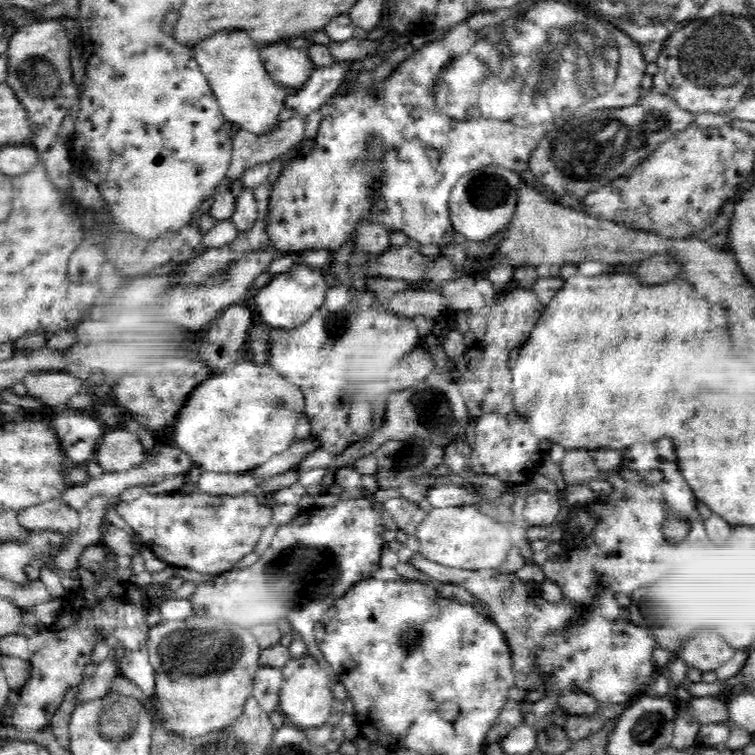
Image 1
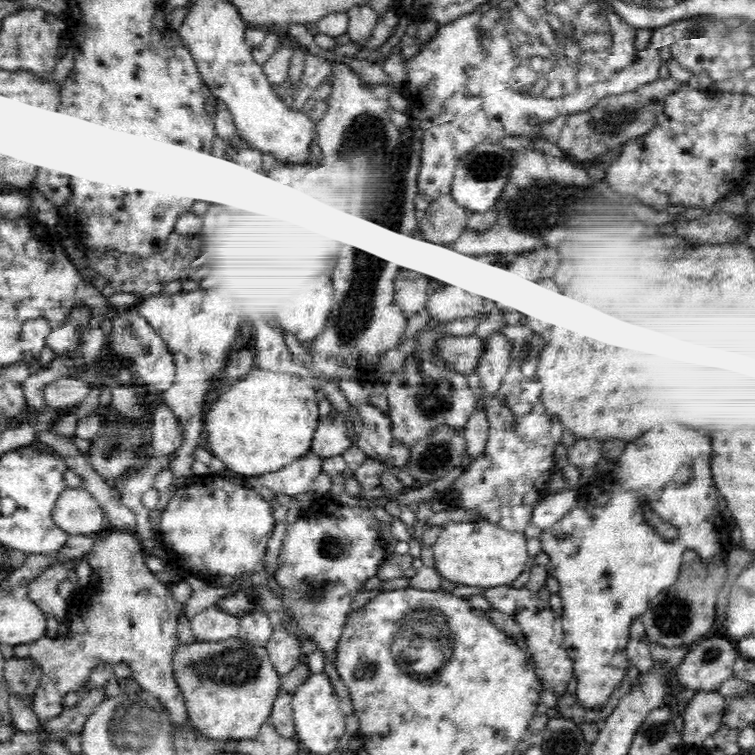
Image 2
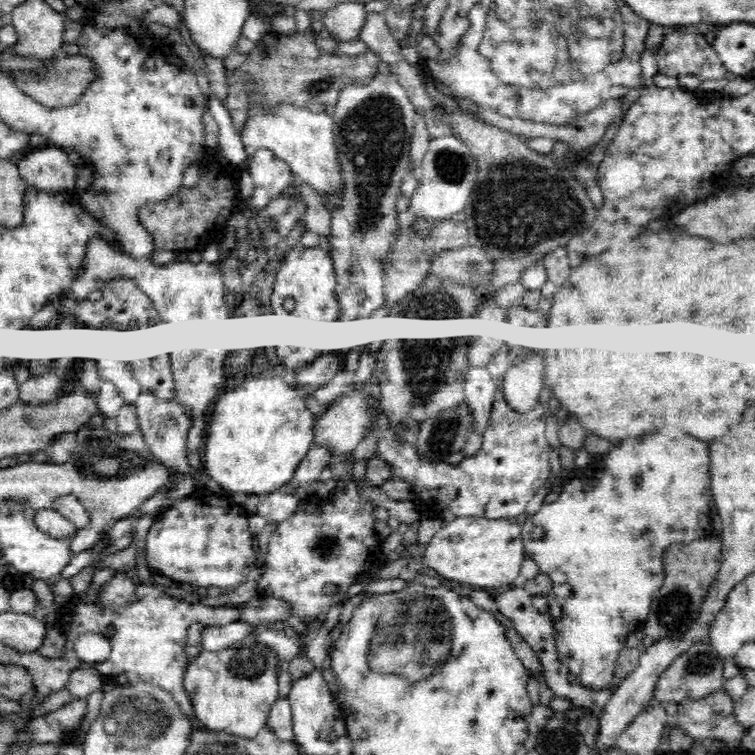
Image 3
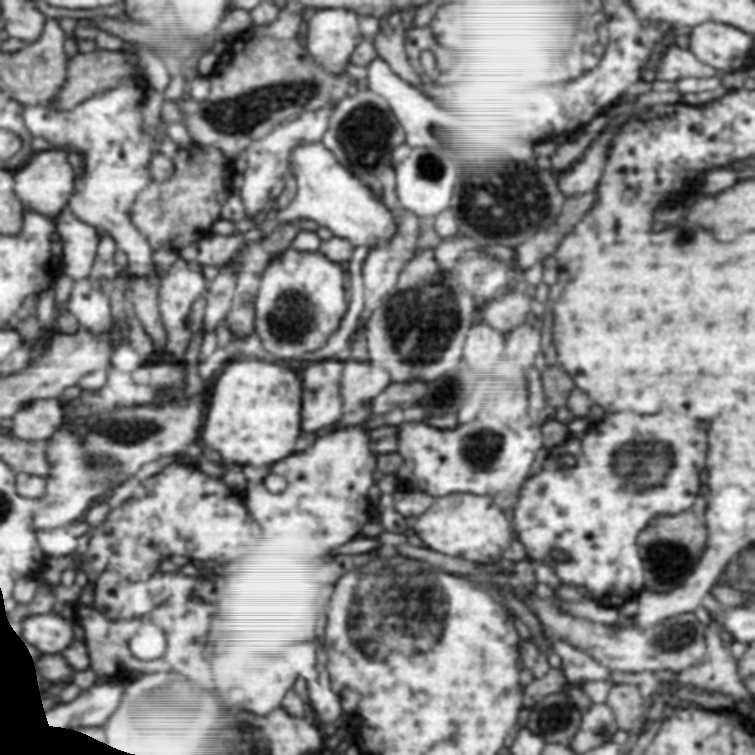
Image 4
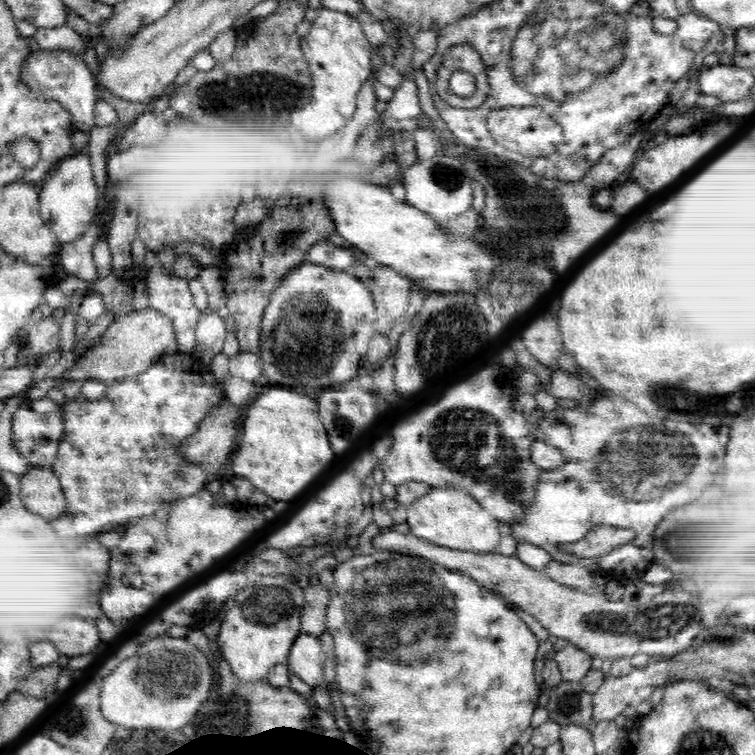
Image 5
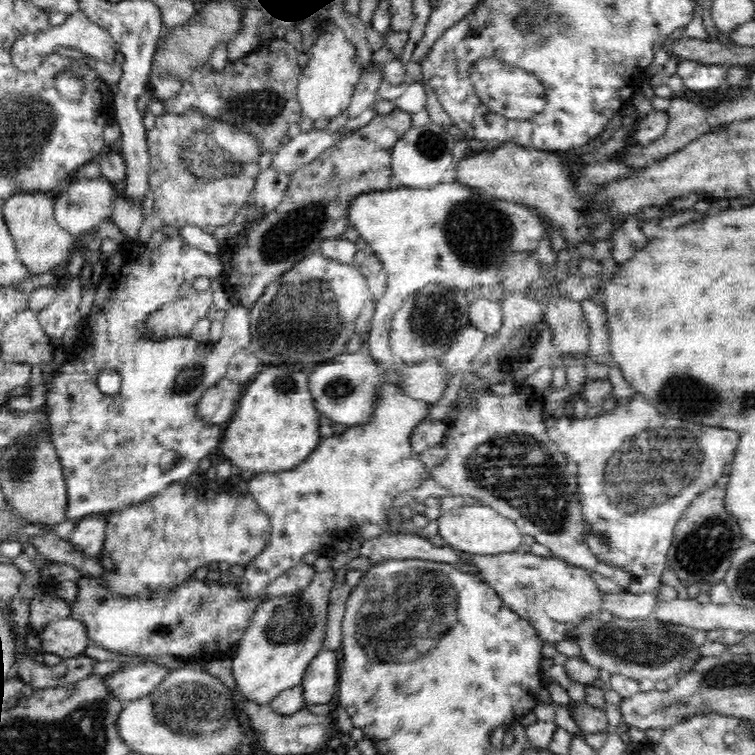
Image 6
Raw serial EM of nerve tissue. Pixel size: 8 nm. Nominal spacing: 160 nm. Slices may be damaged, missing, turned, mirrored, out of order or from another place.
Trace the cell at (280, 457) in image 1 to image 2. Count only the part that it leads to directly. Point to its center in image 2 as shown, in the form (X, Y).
(331, 440)

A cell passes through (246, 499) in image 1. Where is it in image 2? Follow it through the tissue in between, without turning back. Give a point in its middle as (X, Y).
(215, 527)

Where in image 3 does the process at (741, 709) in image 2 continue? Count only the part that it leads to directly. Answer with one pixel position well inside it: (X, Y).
(754, 708)

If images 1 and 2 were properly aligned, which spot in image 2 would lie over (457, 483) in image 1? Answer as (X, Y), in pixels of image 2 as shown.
(468, 498)

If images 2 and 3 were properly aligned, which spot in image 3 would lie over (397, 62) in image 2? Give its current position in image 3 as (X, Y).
(405, 52)

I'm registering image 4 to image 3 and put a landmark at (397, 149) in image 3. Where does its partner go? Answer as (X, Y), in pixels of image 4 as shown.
(386, 157)

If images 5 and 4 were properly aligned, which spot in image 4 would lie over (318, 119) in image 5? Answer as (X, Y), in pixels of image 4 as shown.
(309, 114)

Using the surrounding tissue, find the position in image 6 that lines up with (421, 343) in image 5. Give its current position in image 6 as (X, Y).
(407, 319)

